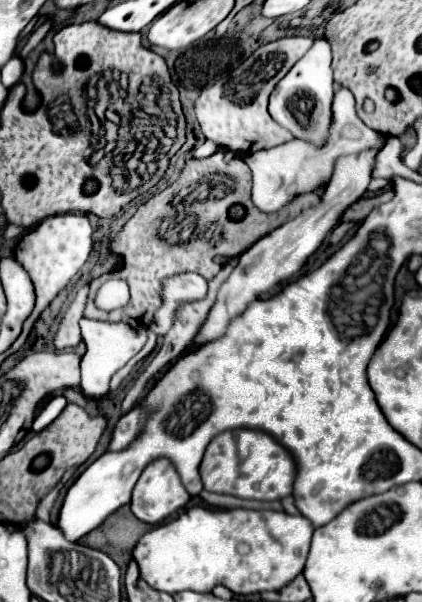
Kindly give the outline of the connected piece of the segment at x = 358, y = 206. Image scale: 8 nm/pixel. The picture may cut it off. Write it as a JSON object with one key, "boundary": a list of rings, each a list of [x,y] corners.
{"boundary":[[[388,188],[388,190],[380,192],[378,196],[372,196],[372,198],[360,198],[360,200],[354,202],[350,208],[346,208],[342,220],[344,220],[344,222],[364,222],[366,216],[368,216],[376,206],[388,202],[392,196],[394,196],[394,190]]]}

